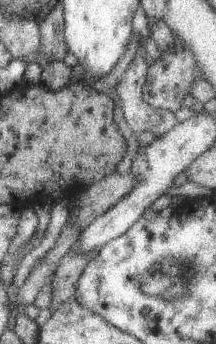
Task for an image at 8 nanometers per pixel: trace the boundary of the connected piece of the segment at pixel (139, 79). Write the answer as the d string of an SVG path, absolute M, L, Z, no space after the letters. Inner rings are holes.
M138 47L136 56L118 81L115 92L124 121L134 135L151 131L154 135L161 136L176 127L178 121L171 111L152 107L144 101L142 91L148 75L148 66L146 49Z

